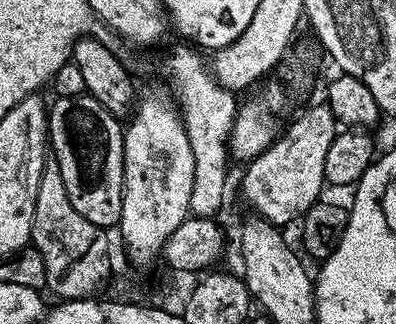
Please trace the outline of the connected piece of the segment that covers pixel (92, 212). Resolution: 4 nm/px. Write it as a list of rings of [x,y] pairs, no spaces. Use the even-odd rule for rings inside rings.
[[[86,94],[81,96],[61,96],[50,105],[47,114],[47,130],[49,148],[53,159],[59,163],[61,178],[65,178],[65,190],[69,194],[69,202],[73,202],[73,210],[81,214],[81,218],[89,218],[104,230],[111,230],[118,225],[121,218],[121,202],[123,201],[123,128],[120,121],[99,100]]]

